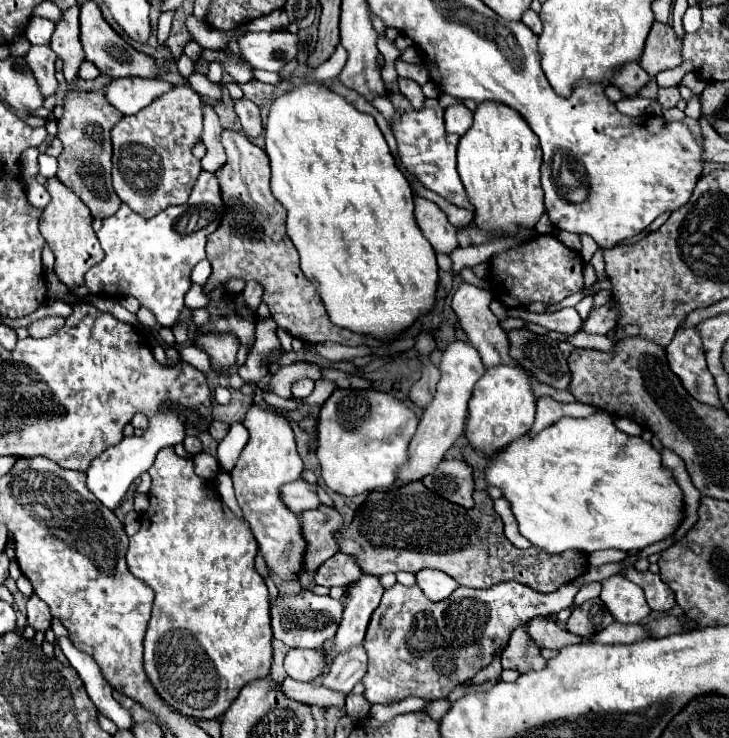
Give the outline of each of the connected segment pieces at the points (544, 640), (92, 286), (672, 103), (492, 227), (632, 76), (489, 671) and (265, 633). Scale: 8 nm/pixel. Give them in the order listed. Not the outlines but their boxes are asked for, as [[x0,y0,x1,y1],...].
[[528,617,582,649],[86,171,224,327],[658,87,680,109],[458,103,544,237],[612,61,648,97],[470,657,502,685],[126,447,272,719]]

